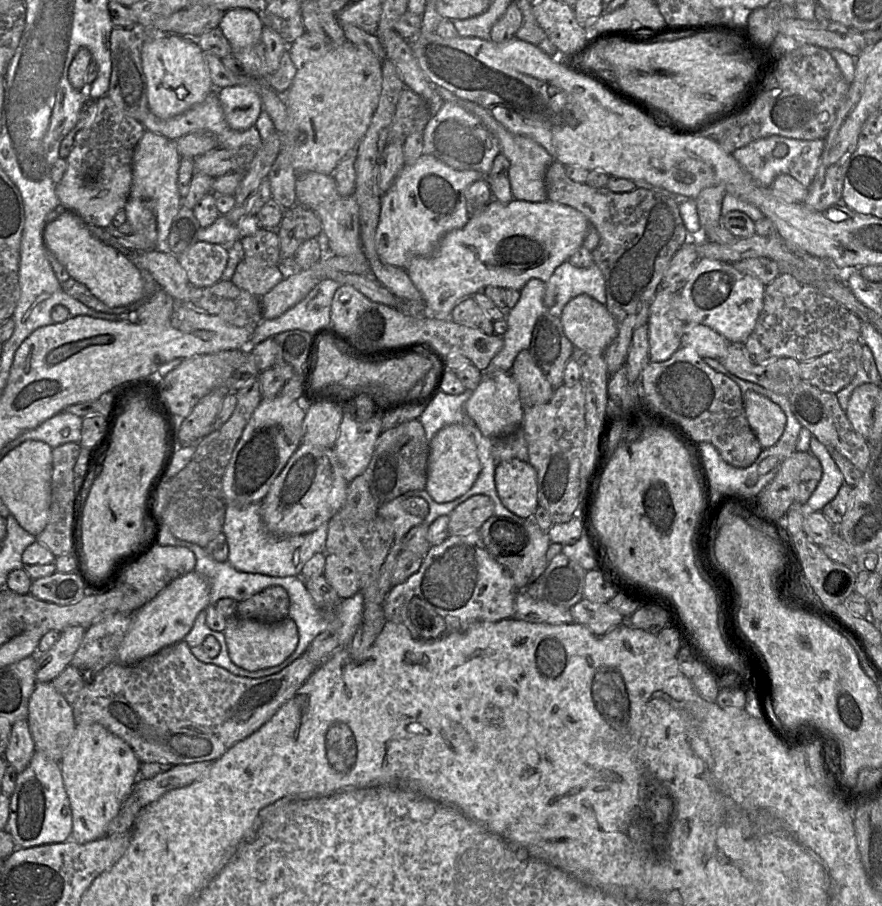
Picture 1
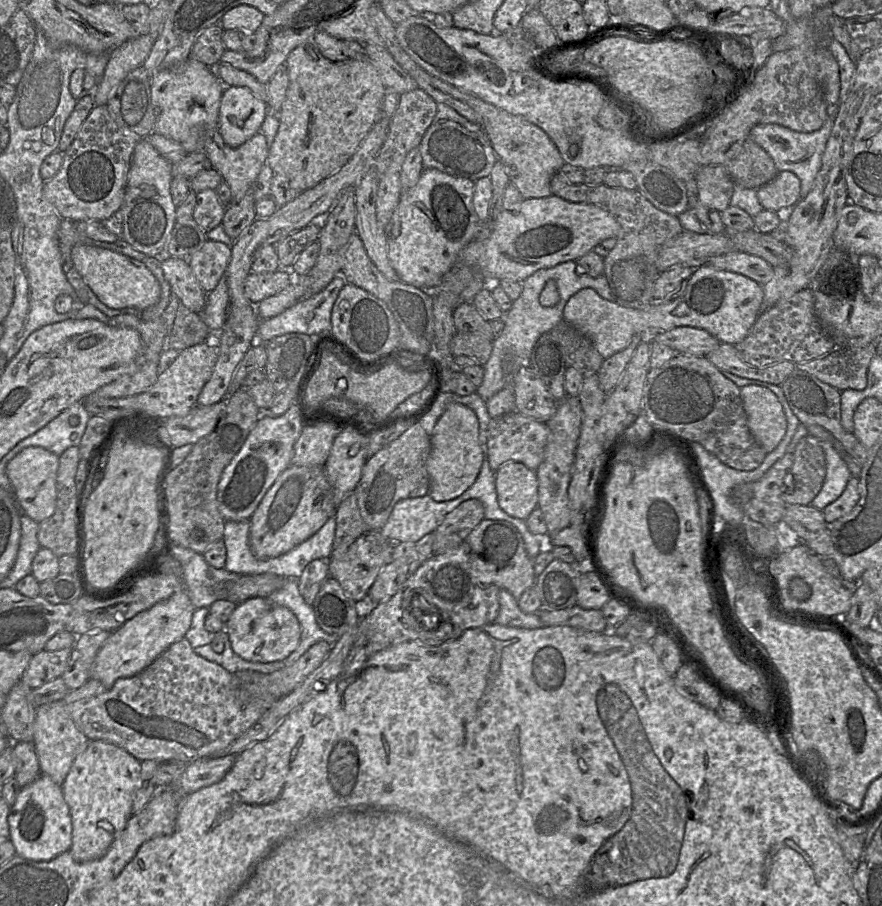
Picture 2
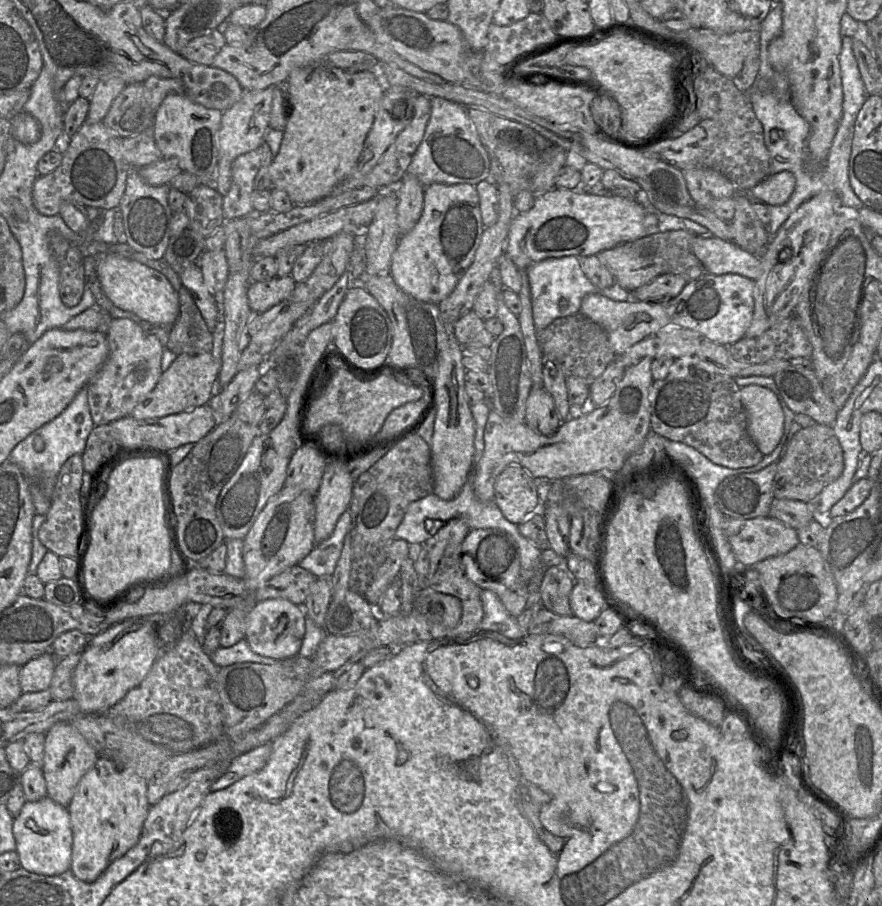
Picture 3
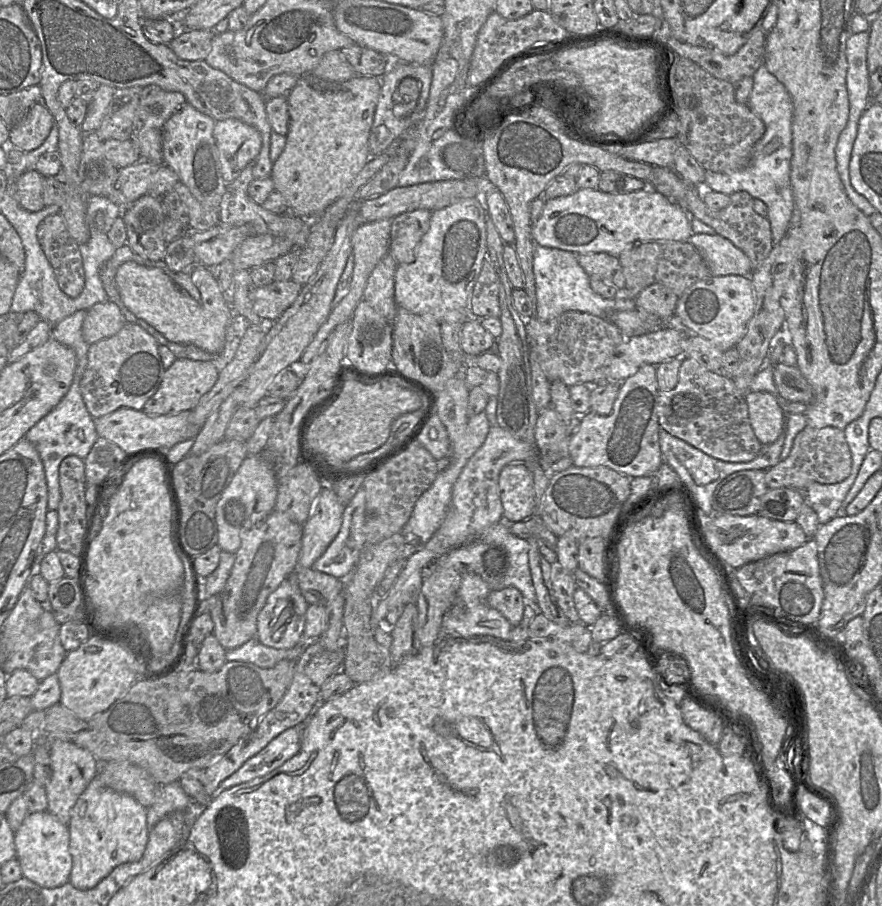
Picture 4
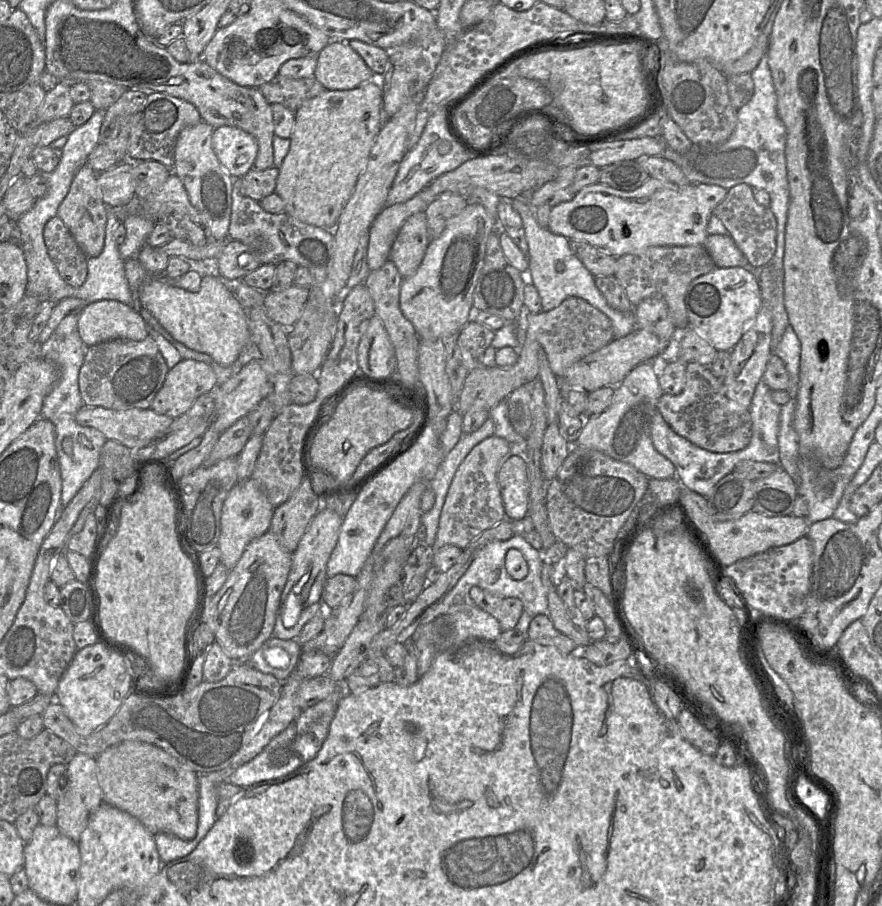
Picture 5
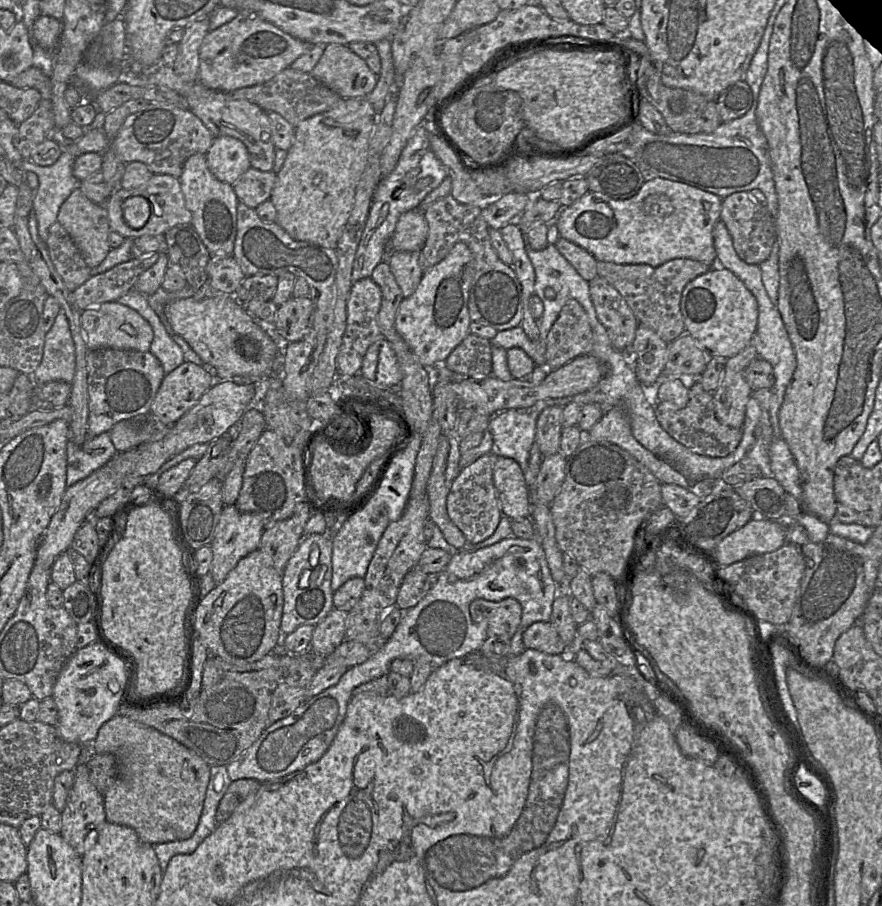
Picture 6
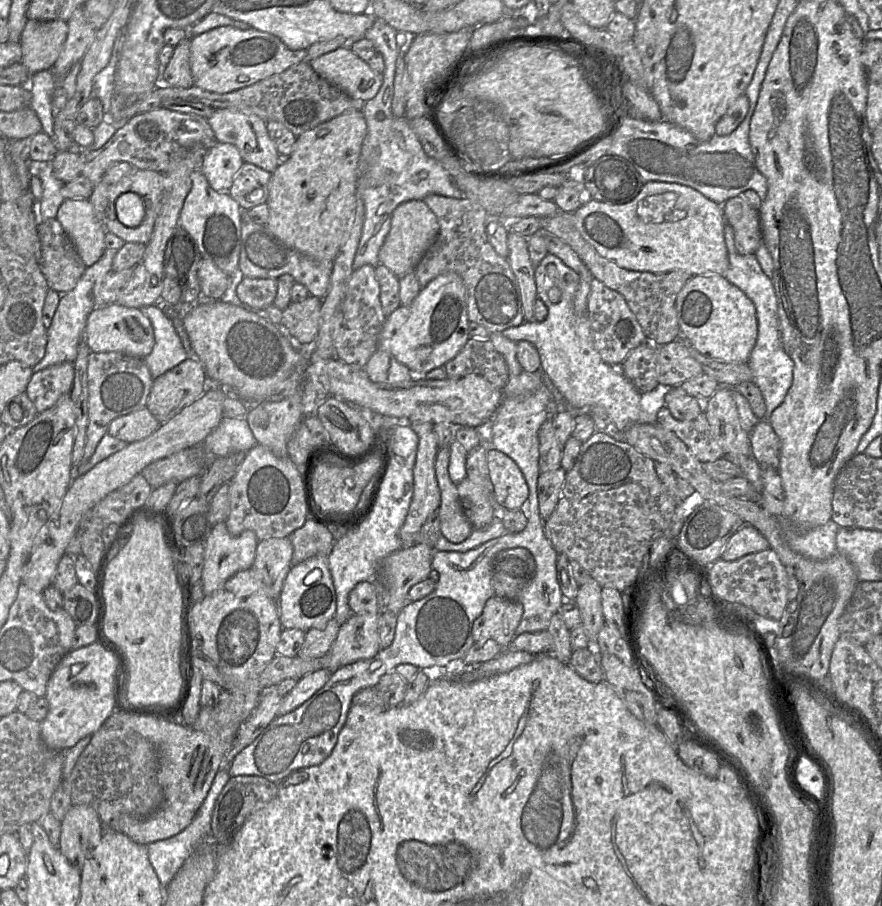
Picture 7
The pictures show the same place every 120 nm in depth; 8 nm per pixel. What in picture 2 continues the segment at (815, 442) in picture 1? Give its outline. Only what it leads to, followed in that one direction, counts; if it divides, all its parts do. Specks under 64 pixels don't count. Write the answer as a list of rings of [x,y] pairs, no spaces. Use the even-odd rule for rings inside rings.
[[[819,440],[819,444],[825,454],[826,475],[820,492],[809,505],[823,510],[828,504],[840,497],[852,476],[846,463],[831,442]]]

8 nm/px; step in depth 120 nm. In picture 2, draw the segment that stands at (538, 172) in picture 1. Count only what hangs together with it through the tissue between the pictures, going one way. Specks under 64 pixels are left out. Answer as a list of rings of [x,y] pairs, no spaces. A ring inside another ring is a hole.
[[[430,75],[430,84],[464,102],[481,117],[482,128],[490,139],[497,159],[505,164],[510,182],[517,187],[524,199],[552,195],[551,179],[565,162],[558,148],[543,129],[521,116],[510,114],[432,75]]]

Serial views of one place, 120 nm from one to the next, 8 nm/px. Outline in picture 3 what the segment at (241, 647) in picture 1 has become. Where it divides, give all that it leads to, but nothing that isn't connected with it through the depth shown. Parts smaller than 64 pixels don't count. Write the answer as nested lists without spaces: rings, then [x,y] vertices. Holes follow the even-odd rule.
[[[282,598],[258,602],[246,616],[245,640],[251,649],[265,657],[283,660],[298,654],[305,633],[306,614],[302,606]]]

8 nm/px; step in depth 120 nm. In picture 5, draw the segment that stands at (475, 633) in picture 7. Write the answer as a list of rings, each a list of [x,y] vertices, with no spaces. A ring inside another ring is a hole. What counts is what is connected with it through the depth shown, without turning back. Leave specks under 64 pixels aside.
[[[480,587],[470,589],[470,598],[477,607],[499,622],[502,632],[513,630],[524,612],[518,598],[501,598]]]

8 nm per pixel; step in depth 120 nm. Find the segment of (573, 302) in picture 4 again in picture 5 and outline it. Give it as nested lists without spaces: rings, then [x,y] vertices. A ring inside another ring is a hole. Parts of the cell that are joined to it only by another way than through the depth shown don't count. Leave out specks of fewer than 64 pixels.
[[[530,197],[528,202],[525,200],[510,200],[512,202],[513,208],[520,215],[523,227],[525,230],[526,241],[528,245],[528,269],[526,272],[526,277],[528,283],[531,283],[538,291],[539,297],[541,299],[541,312],[549,312],[557,308],[562,302],[570,297],[577,297],[587,301],[590,305],[598,309],[604,315],[607,316],[611,325],[613,327],[614,339],[621,339],[630,334],[636,328],[636,322],[634,317],[634,311],[632,312],[621,312],[611,308],[605,298],[602,296],[600,291],[595,285],[594,276],[585,268],[582,262],[572,253],[570,249],[569,242],[571,240],[567,239],[562,235],[553,234],[548,228],[542,228],[539,226],[535,219],[535,208],[530,205]]]

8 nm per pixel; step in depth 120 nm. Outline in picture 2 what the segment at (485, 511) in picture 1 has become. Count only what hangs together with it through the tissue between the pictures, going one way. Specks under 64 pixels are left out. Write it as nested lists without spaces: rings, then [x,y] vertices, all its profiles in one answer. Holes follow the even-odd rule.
[[[469,499],[448,513],[434,531],[433,555],[456,548],[484,519],[484,507],[478,499]]]

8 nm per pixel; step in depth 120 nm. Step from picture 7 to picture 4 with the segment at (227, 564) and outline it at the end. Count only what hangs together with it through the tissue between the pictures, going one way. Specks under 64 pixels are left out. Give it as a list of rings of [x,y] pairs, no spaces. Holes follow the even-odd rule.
[[[265,453],[247,455],[216,506],[217,544],[220,548],[235,554],[241,546],[243,534],[274,510],[277,494],[278,480]]]

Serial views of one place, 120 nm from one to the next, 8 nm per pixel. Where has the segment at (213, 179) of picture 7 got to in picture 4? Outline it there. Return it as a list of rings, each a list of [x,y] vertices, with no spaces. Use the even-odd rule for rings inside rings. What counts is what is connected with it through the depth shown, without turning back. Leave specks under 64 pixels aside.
[[[230,118],[216,121],[213,135],[222,179],[230,184],[249,163],[255,162],[262,146],[261,134],[254,127]]]

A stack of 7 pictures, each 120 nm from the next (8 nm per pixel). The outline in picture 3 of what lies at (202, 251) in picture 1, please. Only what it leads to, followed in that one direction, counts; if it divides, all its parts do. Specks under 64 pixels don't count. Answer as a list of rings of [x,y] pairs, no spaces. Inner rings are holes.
[[[224,249],[204,250],[195,263],[200,267],[204,282],[213,294],[221,294],[229,275]]]

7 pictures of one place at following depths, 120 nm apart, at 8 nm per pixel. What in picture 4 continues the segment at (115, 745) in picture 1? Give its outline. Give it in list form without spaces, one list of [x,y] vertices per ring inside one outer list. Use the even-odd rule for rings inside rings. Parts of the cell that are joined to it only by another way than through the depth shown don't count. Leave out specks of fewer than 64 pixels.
[[[98,774],[72,808],[68,828],[72,856],[69,882],[79,890],[92,889],[118,865],[140,860],[149,835],[147,809],[134,797],[106,787]]]

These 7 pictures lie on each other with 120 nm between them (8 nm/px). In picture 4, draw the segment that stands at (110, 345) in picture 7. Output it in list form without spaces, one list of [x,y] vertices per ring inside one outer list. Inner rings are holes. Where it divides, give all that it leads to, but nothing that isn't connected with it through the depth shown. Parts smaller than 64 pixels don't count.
[[[110,301],[97,303],[87,310],[82,324],[82,336],[91,345],[115,335],[126,323],[116,304]]]

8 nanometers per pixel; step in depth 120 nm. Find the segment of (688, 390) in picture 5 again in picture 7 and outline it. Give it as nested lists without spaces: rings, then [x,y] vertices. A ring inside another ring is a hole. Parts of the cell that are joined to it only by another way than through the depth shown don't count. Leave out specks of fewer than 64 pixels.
[[[663,406],[658,411],[657,418],[657,423],[674,432],[700,462],[713,462],[724,456],[724,450],[704,411],[695,419],[681,421]]]

